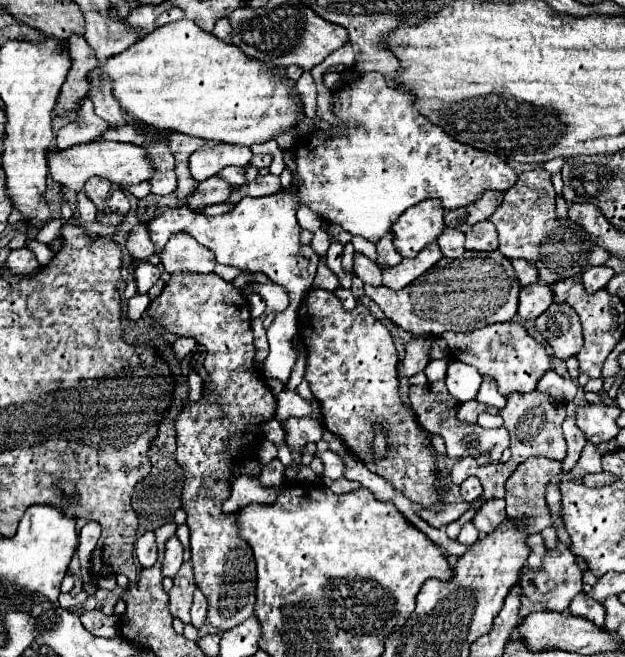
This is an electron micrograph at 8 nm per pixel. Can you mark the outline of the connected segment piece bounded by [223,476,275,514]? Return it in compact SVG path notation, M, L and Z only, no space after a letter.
M239 476L233 482L231 488L231 496L223 502L223 512L233 514L235 510L247 506L249 502L271 502L271 498L275 498L273 490L265 490L259 486L257 478L249 478L249 476Z

